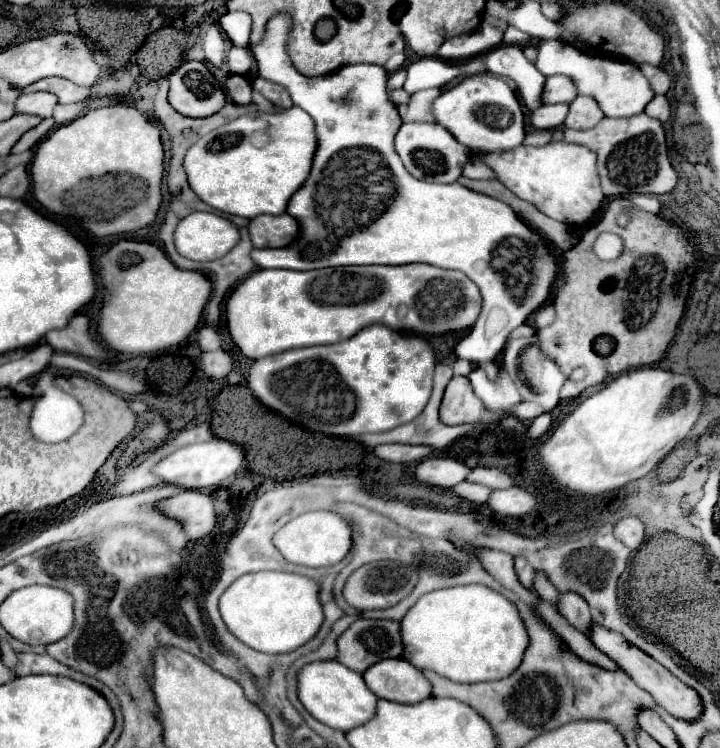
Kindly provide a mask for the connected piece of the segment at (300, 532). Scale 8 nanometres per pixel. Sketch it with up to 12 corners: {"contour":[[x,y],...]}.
{"contour":[[310,511],[286,523],[274,545],[306,567],[340,563],[352,529],[338,513]]}

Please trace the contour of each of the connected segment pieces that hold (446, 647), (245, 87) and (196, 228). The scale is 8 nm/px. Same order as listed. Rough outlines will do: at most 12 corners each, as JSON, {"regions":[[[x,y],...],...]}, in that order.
{"regions":[[[484,585],[426,593],[404,659],[456,683],[516,671],[528,631]],[[230,75],[226,91],[240,105],[252,105],[250,81]],[[196,211],[178,223],[180,255],[214,261],[238,245],[222,215]]]}

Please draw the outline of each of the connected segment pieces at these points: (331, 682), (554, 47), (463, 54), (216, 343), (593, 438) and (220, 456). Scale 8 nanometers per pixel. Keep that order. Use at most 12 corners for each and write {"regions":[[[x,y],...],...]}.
{"regions":[[[338,661],[298,675],[312,717],[340,731],[368,723],[378,697]],[[540,41],[536,69],[570,77],[606,117],[654,97],[634,63]],[[488,21],[476,31],[448,39],[438,49],[444,60],[466,60],[502,43]],[[212,327],[198,331],[202,351],[220,349],[220,337]],[[630,369],[540,447],[558,483],[600,495],[688,437],[704,387]],[[212,439],[176,449],[154,475],[208,489],[244,463],[240,445]]]}

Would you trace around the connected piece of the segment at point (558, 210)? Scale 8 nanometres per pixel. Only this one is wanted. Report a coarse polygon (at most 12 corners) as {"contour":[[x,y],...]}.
{"contour":[[552,141],[472,151],[514,195],[566,225],[606,195],[596,153]]}

